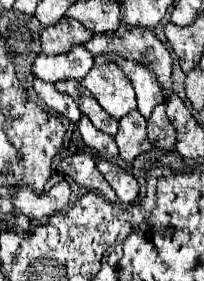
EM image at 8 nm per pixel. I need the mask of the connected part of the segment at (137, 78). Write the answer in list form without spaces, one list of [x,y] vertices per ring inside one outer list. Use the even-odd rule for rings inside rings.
[[[120,60],[120,68],[134,86],[138,112],[148,120],[154,106],[162,104],[162,90],[158,88],[158,82],[154,80],[154,76],[150,76],[150,72],[146,72],[144,64],[134,64],[130,60]]]

